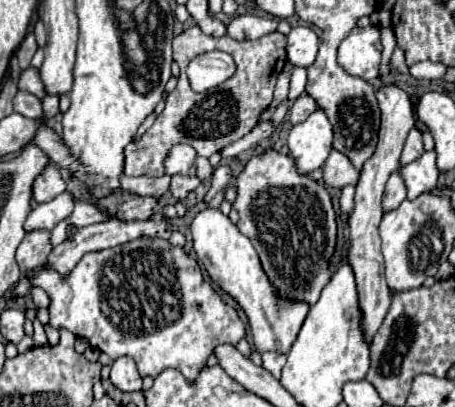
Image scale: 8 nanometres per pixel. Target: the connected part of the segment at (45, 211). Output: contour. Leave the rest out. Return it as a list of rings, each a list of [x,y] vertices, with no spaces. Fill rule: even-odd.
[[[68,192],[56,196],[52,202],[36,204],[24,222],[24,230],[26,232],[52,230],[60,220],[64,220],[68,214],[72,214],[72,208],[74,206],[72,206],[72,198],[68,198]]]

